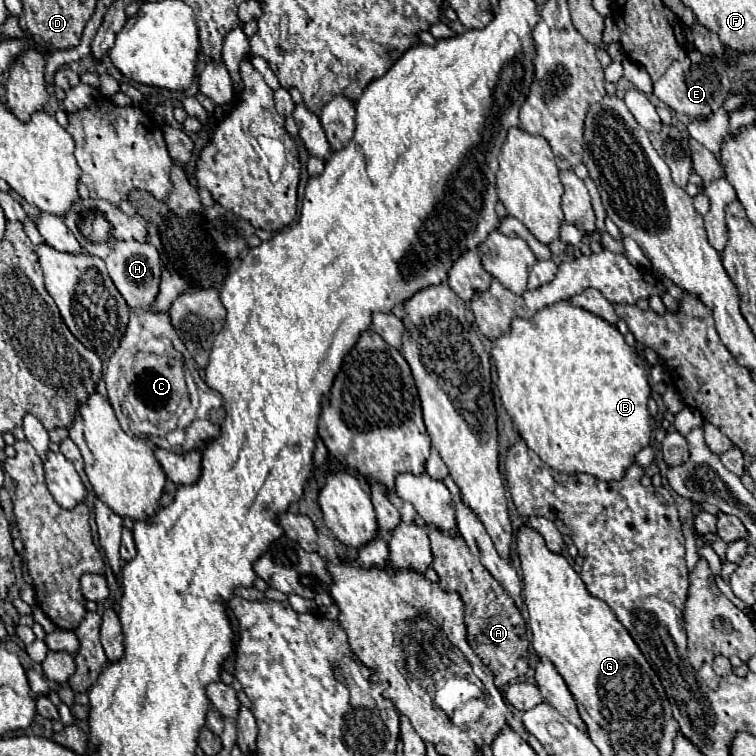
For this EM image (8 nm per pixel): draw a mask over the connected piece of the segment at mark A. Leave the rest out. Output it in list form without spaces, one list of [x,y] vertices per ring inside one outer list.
[[[428,528],[430,548],[434,556],[432,568],[440,578],[440,588],[444,592],[456,592],[464,602],[464,626],[466,640],[472,650],[482,658],[482,662],[492,670],[494,684],[502,690],[506,684],[518,680],[528,672],[528,638],[526,624],[520,610],[514,606],[512,598],[494,582],[490,572],[470,554],[462,536],[448,536],[440,530]]]

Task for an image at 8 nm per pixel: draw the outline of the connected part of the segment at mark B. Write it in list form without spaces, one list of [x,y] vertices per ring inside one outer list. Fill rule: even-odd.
[[[568,300],[538,310],[532,318],[514,318],[512,330],[494,340],[491,360],[498,373],[496,386],[512,424],[530,450],[550,468],[566,474],[590,474],[598,480],[618,480],[634,456],[650,444],[648,364],[632,352],[616,326]]]

